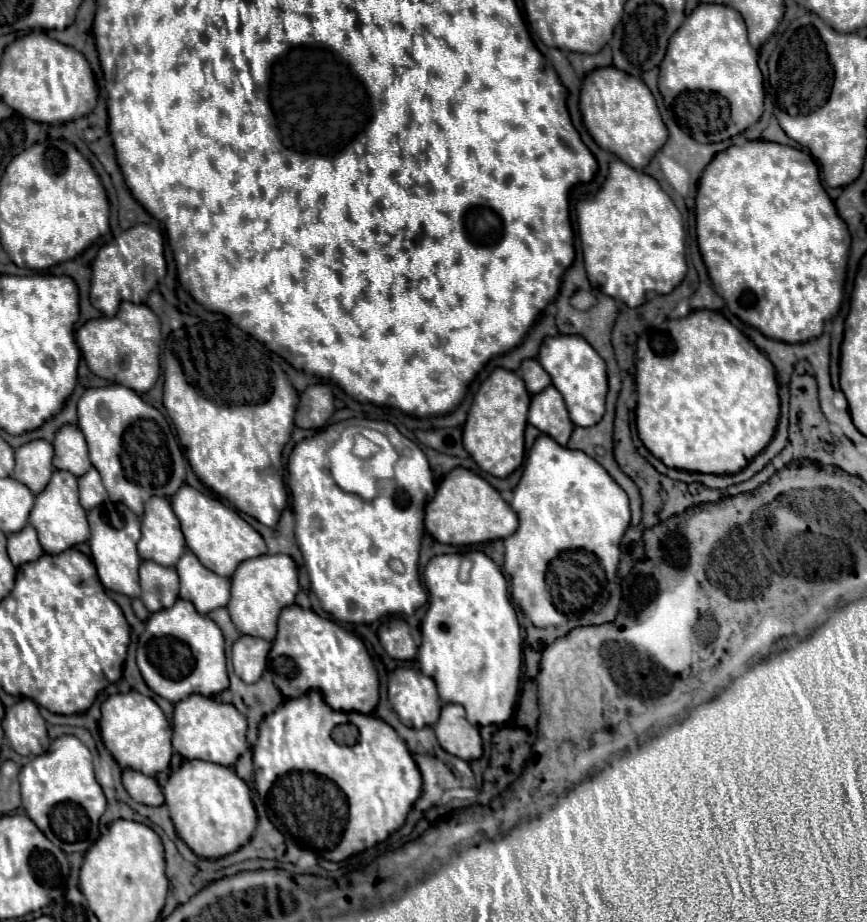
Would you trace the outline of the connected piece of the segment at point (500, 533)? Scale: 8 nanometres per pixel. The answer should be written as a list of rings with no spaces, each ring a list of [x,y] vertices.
[[[456,467],[442,479],[434,499],[426,505],[424,523],[428,533],[440,543],[474,545],[512,535],[518,527],[518,517],[486,479],[470,469]]]

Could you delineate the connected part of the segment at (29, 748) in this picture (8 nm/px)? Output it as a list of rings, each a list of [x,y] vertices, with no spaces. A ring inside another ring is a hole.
[[[22,699],[6,709],[2,729],[10,747],[20,755],[40,755],[50,745],[46,721],[42,719],[38,705],[30,699]]]

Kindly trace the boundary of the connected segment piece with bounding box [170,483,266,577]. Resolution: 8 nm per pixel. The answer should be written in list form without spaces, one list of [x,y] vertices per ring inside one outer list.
[[[184,483],[172,495],[170,501],[172,501],[172,509],[174,509],[176,517],[180,519],[188,549],[194,551],[194,555],[198,555],[198,559],[202,559],[202,563],[206,563],[206,567],[210,567],[210,571],[214,571],[222,577],[230,577],[236,571],[238,563],[266,553],[266,545],[264,545],[264,539],[260,537],[260,533],[254,531],[238,515],[238,511],[226,507],[220,499],[204,495],[198,489]]]

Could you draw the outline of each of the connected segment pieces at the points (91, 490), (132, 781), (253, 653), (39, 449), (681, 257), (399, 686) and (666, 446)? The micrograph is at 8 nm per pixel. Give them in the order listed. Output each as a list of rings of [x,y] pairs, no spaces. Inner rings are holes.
[[[92,467],[86,475],[78,477],[78,485],[80,485],[80,503],[86,511],[106,501],[106,489],[102,485],[102,477],[98,469]]]
[[[126,769],[122,773],[122,783],[124,783],[124,789],[128,791],[128,795],[136,803],[144,803],[150,807],[158,807],[164,803],[162,789],[154,777],[142,775],[140,771],[134,771],[134,769]]]
[[[240,635],[240,639],[236,639],[232,645],[234,673],[246,683],[258,681],[262,671],[266,669],[266,657],[270,647],[272,643],[266,639]]]
[[[34,439],[18,447],[16,451],[16,467],[12,477],[30,487],[30,491],[38,493],[46,487],[52,475],[52,443],[44,439]]]
[[[620,159],[610,161],[606,181],[592,197],[578,201],[576,215],[584,269],[592,289],[628,307],[640,307],[646,293],[666,295],[684,279],[688,267],[682,215],[648,173]]]
[[[398,667],[394,673],[392,673],[392,679],[388,679],[388,697],[392,697],[392,707],[394,711],[398,713],[400,721],[406,725],[406,727],[412,727],[412,729],[422,729],[422,727],[432,727],[436,721],[438,721],[438,715],[440,715],[440,697],[438,697],[438,691],[436,691],[436,683],[422,675],[418,669],[410,669],[410,667]]]
[[[692,311],[686,317],[680,319],[668,319],[664,321],[658,331],[654,331],[650,337],[642,335],[638,339],[638,349],[636,349],[636,393],[638,393],[638,407],[636,407],[636,427],[642,443],[646,449],[658,457],[664,465],[674,467],[674,469],[684,469],[684,471],[698,471],[698,473],[714,473],[714,475],[728,475],[736,473],[742,467],[750,463],[772,439],[778,415],[780,415],[780,399],[778,399],[778,387],[776,387],[776,375],[774,375],[774,365],[764,357],[764,353],[742,333],[738,331],[726,317],[722,317],[716,311]]]

